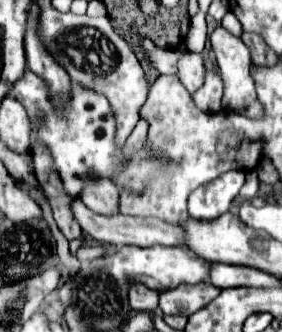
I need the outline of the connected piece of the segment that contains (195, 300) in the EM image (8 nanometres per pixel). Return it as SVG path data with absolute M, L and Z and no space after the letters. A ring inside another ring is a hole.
M203 282L203 284L181 284L171 290L159 292L159 308L163 314L183 314L191 316L201 306L209 304L215 296L219 296L219 288Z

